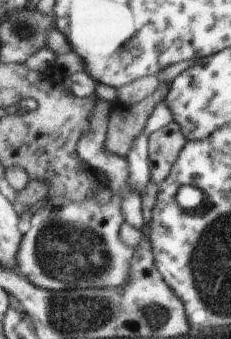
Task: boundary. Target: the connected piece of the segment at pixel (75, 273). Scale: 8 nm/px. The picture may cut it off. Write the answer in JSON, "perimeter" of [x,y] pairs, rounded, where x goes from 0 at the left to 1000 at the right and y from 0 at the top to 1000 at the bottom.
{"perimeter":[[[485,566],[476,593],[433,602],[416,587],[364,596],[303,596],[251,614],[203,608],[160,622],[134,646],[139,670],[104,690],[87,752],[69,761],[74,802],[95,808],[143,844],[221,858],[273,858],[316,850],[528,850],[554,838],[563,773],[580,732],[519,714],[519,673],[545,658],[528,631],[528,584]]]}

